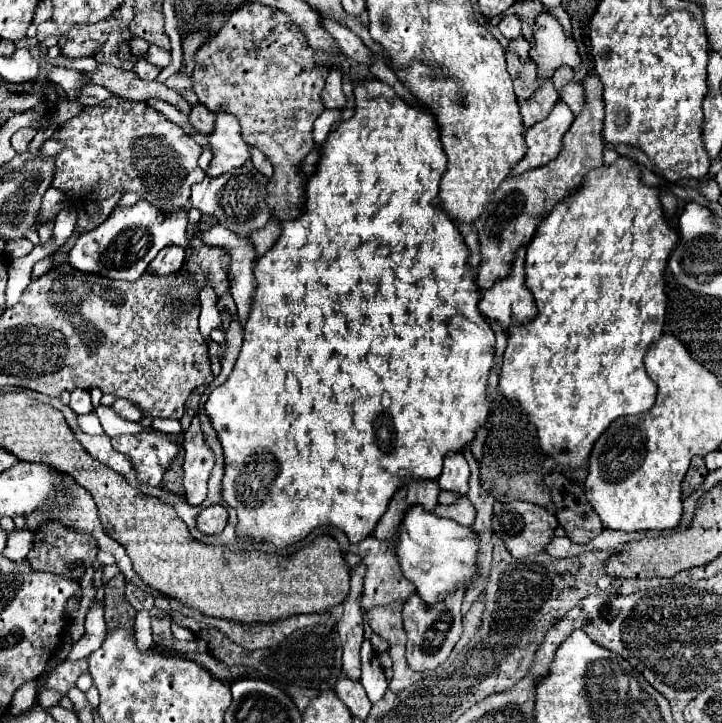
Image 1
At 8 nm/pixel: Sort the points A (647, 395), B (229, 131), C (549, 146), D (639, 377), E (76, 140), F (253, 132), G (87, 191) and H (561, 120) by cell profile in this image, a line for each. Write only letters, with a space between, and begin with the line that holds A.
A D
B
C H
E G
F

